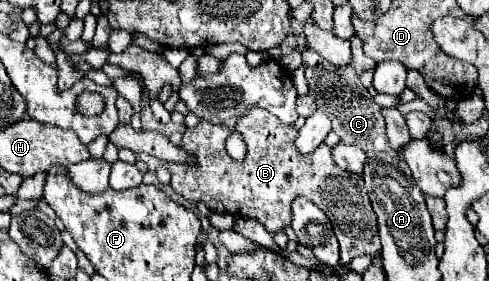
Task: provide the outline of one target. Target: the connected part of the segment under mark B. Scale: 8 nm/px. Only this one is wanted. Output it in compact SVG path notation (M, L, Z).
M251 109L245 117L241 117L241 121L237 121L235 129L247 143L247 155L241 163L233 161L225 151L225 139L231 131L209 121L199 121L197 127L185 129L181 139L179 147L189 155L193 153L197 159L195 163L161 161L145 153L137 153L137 159L143 161L149 171L165 165L171 173L171 187L191 203L203 201L211 211L257 219L269 233L287 227L293 217L291 203L297 197L307 197L329 217L341 245L341 263L349 263L361 255L377 255L381 251L377 217L371 207L363 177L337 167L333 163L331 147L323 143L311 155L301 155L295 149L297 129L293 125L281 123L265 109Z

